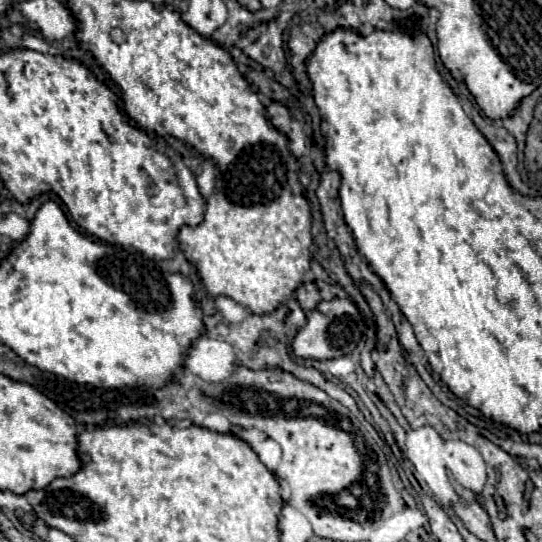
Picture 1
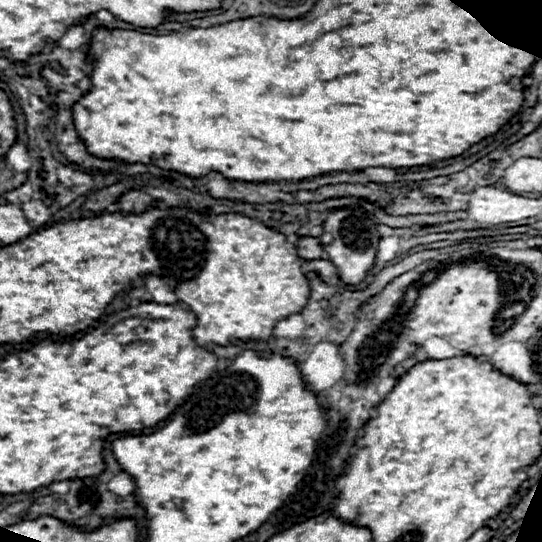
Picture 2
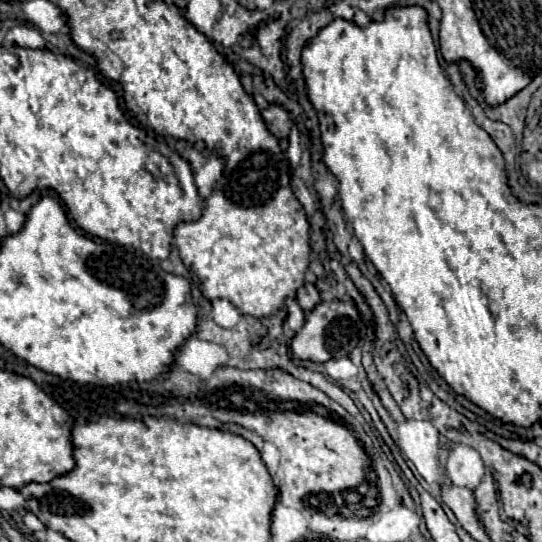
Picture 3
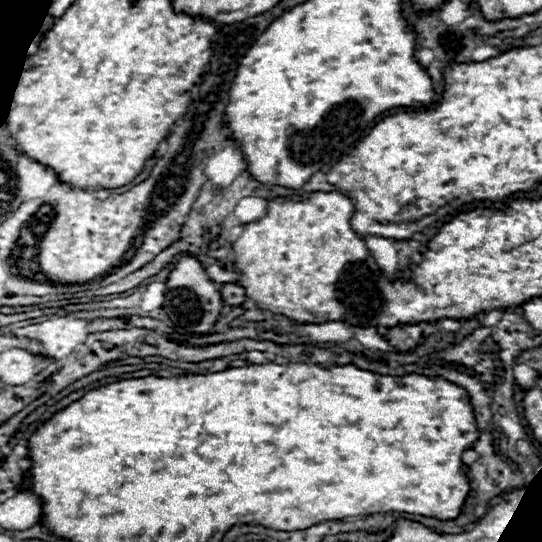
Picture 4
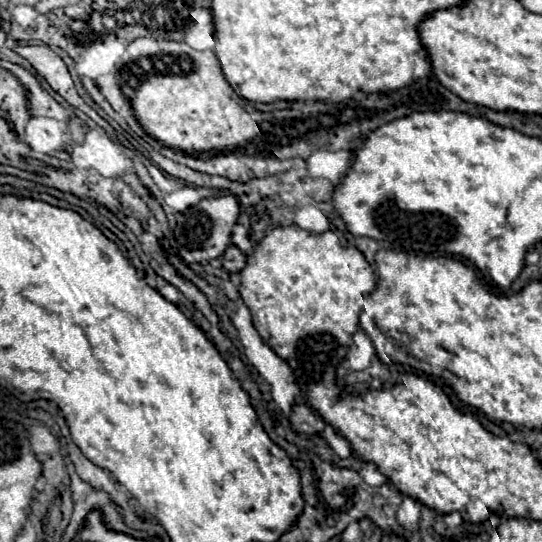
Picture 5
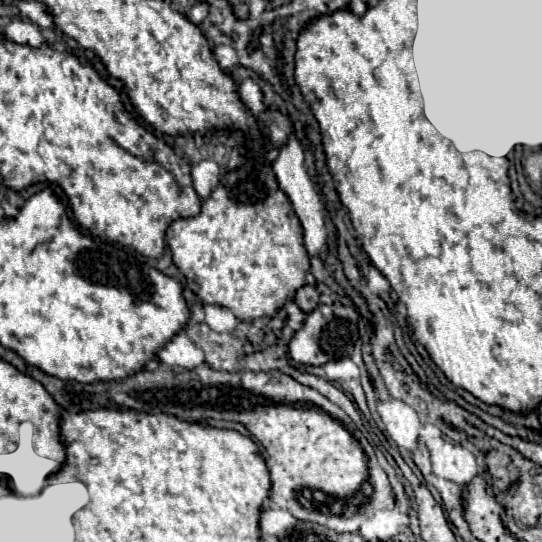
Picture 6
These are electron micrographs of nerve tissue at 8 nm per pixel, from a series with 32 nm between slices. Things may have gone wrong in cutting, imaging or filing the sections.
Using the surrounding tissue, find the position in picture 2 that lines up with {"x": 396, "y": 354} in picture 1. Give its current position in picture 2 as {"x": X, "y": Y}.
{"x": 398, "y": 192}

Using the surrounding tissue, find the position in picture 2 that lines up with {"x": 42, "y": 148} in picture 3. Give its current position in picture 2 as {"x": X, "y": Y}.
{"x": 64, "y": 428}

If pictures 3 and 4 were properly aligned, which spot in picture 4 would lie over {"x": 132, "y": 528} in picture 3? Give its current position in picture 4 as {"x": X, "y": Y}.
{"x": 93, "y": 39}

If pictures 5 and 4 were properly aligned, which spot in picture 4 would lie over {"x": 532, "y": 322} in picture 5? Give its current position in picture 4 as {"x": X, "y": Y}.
{"x": 478, "y": 97}

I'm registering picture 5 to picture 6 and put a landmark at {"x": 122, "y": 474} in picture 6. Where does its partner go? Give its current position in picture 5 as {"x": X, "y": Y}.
{"x": 362, "y": 33}

